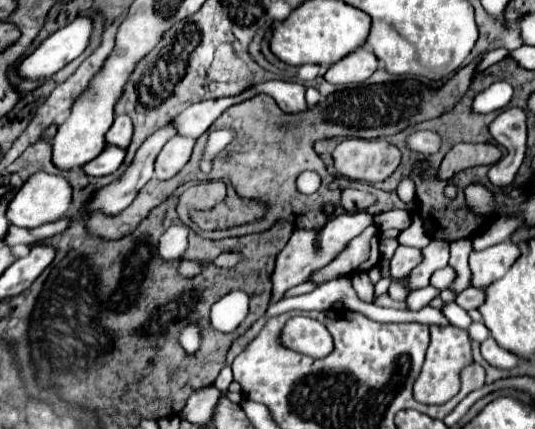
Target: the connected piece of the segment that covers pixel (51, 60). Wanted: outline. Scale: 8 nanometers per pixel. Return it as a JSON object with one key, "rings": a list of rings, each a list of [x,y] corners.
{"rings":[[[87,16],[75,18],[65,28],[51,34],[29,58],[17,66],[25,78],[49,78],[59,72],[65,64],[75,60],[89,46],[93,32],[93,20]]]}

